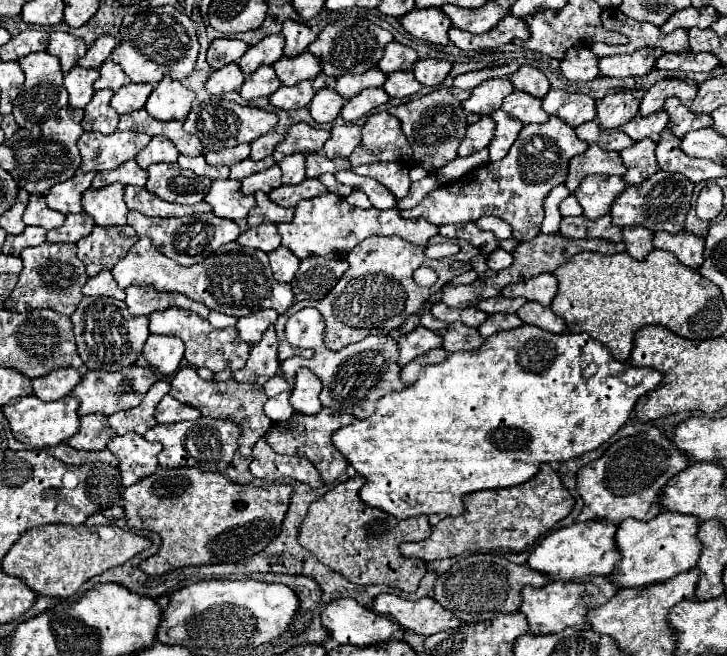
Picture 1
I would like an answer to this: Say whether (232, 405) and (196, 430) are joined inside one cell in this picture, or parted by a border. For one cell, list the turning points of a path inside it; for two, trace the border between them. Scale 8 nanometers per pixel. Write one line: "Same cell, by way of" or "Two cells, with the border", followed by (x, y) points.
Two cells, with the border (201, 416), (212, 419), (231, 417), (241, 427), (239, 450), (234, 455), (231, 466), (223, 472)

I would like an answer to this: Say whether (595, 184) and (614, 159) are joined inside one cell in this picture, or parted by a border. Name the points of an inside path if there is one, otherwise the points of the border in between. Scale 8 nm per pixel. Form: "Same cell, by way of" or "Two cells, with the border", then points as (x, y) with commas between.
Two cells, with the border (574, 194), (574, 191), (576, 191), (576, 189), (580, 186), (580, 183), (590, 175), (602, 174), (611, 176), (621, 176)

